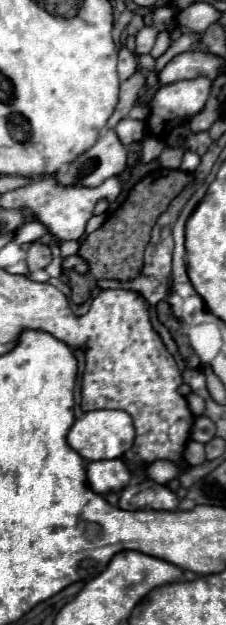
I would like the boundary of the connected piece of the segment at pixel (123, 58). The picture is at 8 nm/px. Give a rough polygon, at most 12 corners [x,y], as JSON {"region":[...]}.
{"region":[[124,46],[118,54],[118,78],[128,80],[136,72],[136,60]]}

